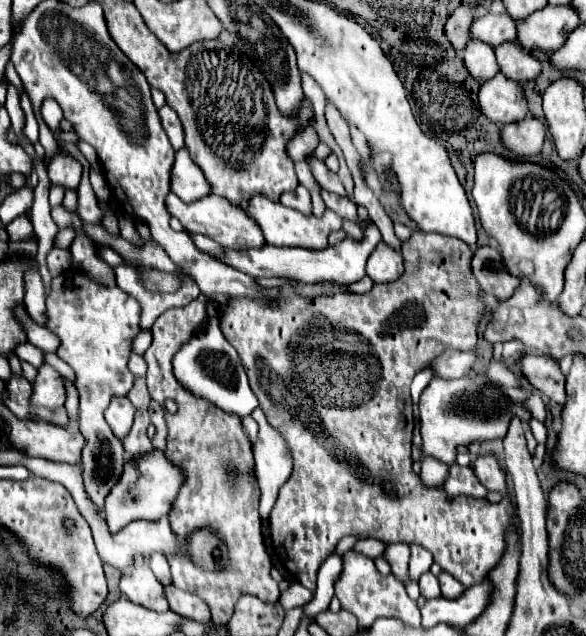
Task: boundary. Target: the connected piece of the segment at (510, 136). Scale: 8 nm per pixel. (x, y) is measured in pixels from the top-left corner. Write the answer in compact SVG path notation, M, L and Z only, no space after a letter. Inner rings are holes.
M528 116L520 122L510 122L502 128L502 142L510 148L518 158L526 158L530 154L538 154L546 140L546 124L536 118Z

